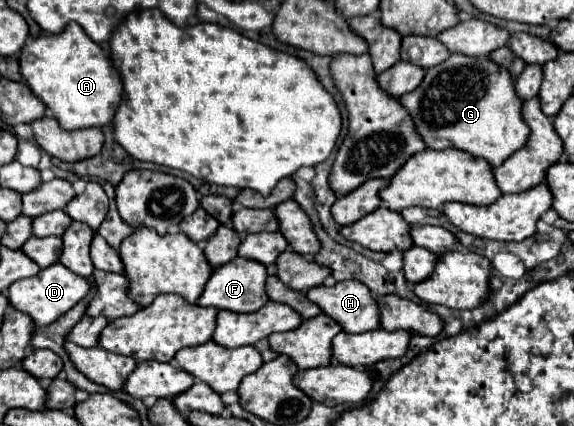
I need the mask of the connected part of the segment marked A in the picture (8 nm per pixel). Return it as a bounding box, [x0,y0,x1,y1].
[19,22,123,128]

